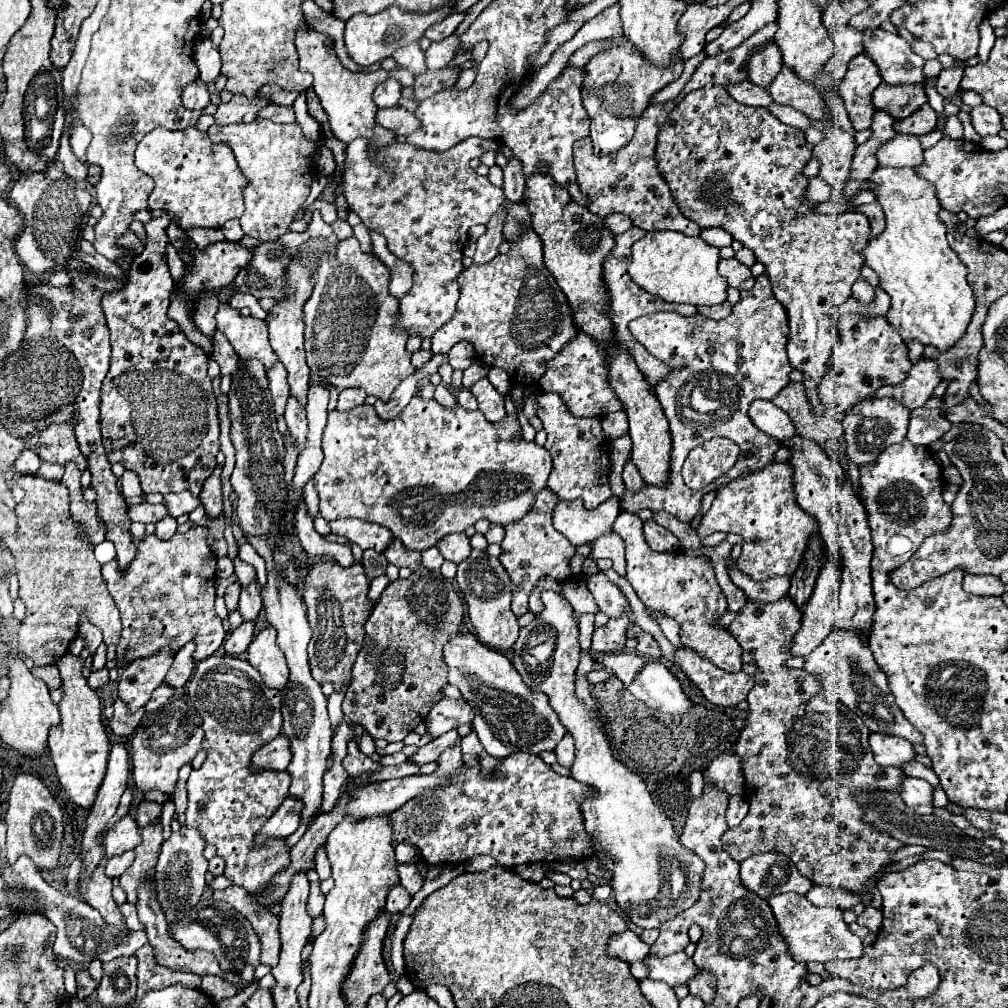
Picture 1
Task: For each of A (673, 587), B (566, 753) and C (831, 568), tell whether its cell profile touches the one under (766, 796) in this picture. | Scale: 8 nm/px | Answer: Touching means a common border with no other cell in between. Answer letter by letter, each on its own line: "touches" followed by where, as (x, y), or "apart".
A: touches (738, 644)
B: apart
C: touches (795, 633)

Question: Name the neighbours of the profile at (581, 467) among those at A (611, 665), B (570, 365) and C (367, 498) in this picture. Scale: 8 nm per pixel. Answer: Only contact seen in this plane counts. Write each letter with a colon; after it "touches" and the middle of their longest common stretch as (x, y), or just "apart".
A: apart
B: touches (569, 406)
C: touches (551, 465)

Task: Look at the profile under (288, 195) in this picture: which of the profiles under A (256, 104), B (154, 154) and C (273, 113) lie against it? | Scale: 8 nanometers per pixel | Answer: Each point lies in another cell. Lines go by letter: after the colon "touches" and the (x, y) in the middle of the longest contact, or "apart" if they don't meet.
A: touches (234, 123)
B: touches (237, 165)
C: touches (275, 122)

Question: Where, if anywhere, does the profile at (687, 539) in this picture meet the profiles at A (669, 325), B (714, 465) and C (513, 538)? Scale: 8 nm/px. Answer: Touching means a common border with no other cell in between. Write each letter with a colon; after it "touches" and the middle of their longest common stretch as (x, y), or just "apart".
A: touches (672, 515)
B: apart
C: apart

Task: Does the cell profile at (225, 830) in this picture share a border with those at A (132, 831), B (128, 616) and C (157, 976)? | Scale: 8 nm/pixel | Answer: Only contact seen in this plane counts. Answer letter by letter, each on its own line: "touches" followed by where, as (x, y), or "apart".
A: apart
B: touches (206, 657)
C: apart

